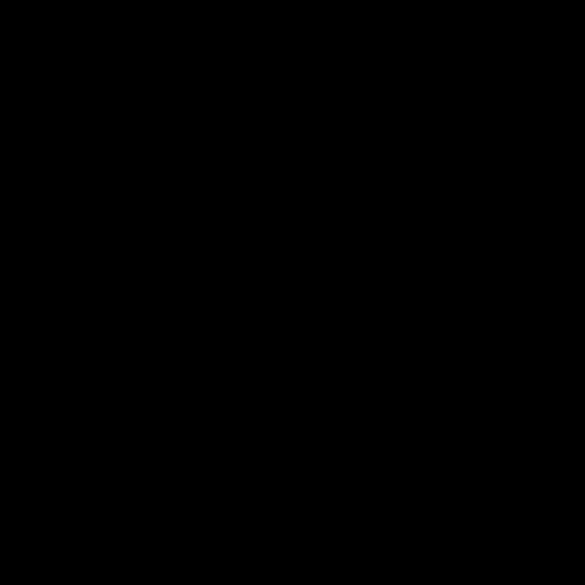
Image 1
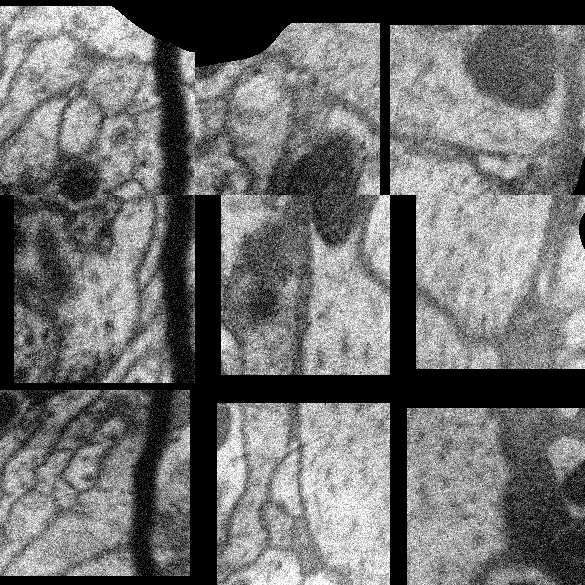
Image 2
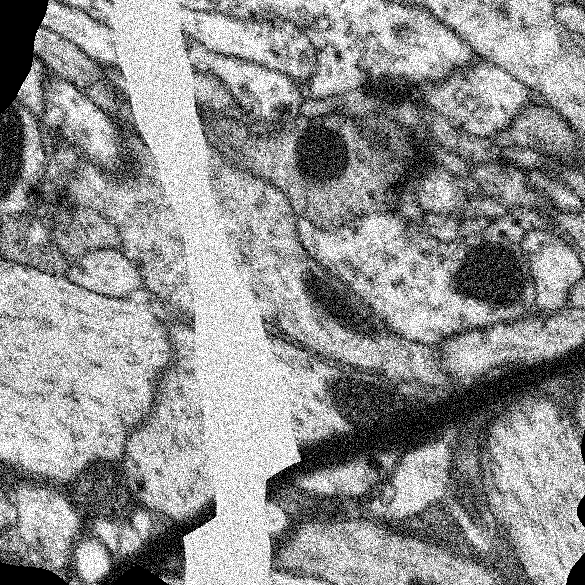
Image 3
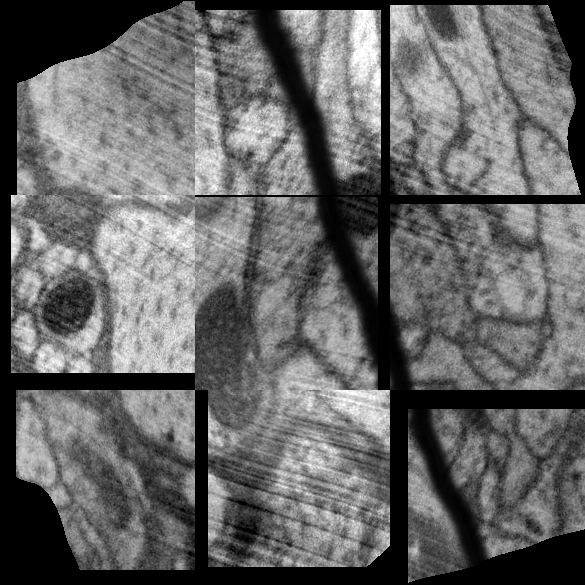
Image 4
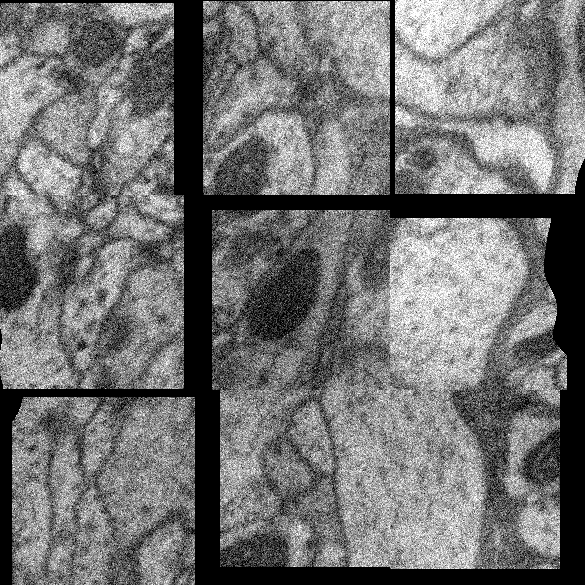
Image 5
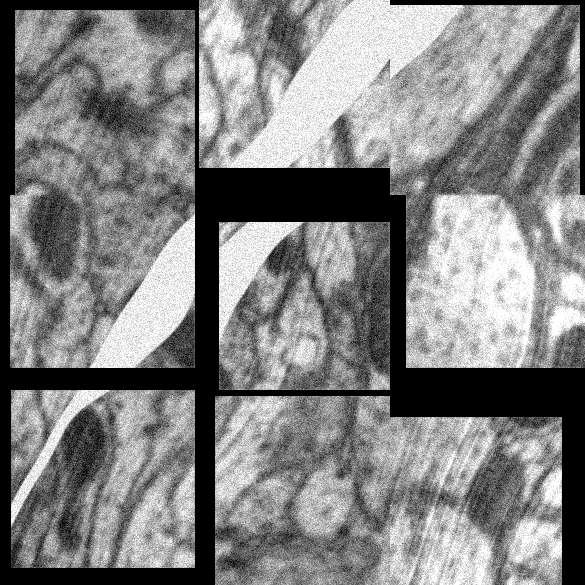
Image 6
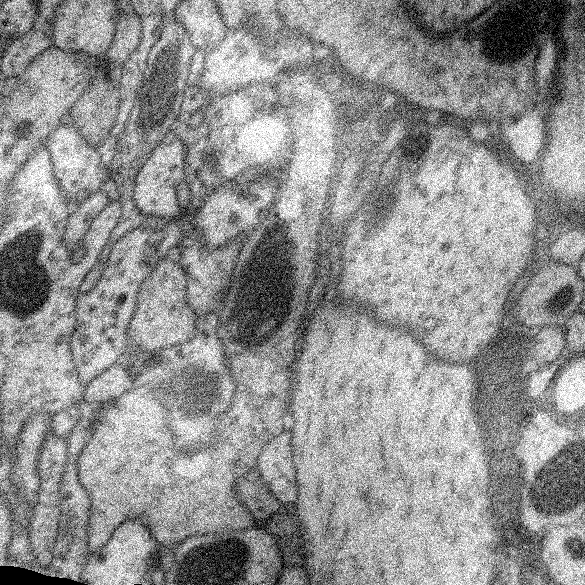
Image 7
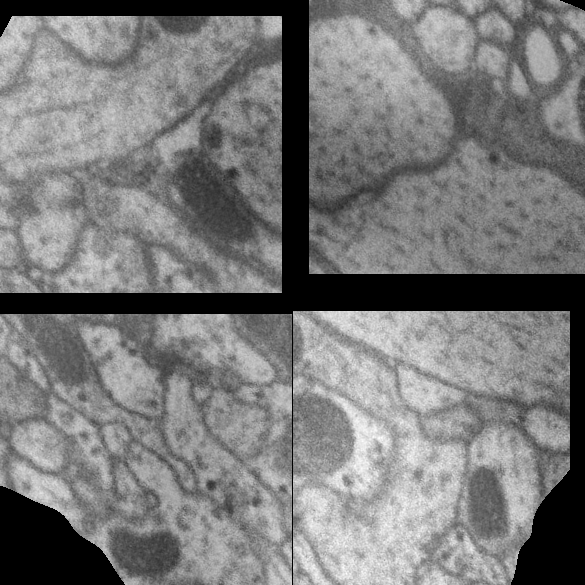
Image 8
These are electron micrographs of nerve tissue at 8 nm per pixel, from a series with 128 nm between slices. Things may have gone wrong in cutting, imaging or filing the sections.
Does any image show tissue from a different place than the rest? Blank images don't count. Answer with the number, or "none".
none

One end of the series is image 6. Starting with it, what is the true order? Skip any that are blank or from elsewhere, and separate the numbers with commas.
6, 4, 3, 5, 7, 8, 2

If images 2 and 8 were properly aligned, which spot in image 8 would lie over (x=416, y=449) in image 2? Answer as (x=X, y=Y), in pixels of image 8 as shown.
(x=493, y=224)

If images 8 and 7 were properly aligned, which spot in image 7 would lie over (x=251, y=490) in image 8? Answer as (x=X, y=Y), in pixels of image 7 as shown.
(x=109, y=345)

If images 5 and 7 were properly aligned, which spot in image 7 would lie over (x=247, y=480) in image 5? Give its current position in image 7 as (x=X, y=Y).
(x=212, y=497)

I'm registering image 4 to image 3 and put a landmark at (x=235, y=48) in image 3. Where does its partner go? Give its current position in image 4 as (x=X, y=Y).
(x=412, y=68)

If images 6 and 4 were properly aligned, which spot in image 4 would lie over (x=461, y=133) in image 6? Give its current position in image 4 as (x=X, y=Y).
(x=241, y=496)

